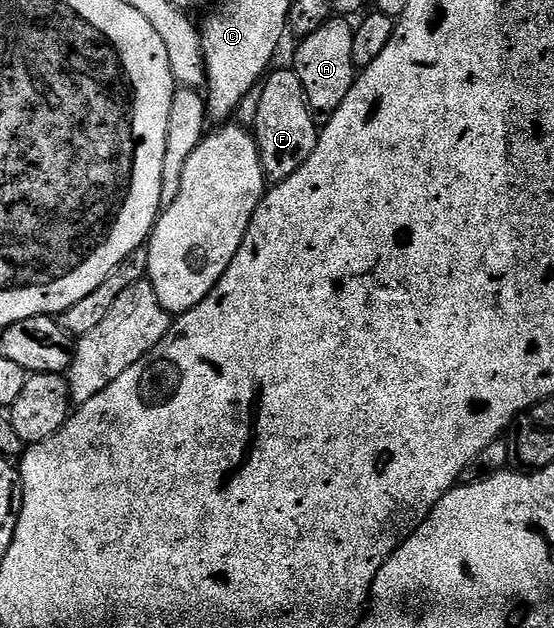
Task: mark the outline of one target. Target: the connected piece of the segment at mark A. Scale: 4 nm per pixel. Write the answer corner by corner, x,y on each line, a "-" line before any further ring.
331,19
311,35
300,38
297,54
291,62
292,68
299,75
309,99
309,108
317,115
334,113
347,99
355,80
353,64
354,26
345,19

